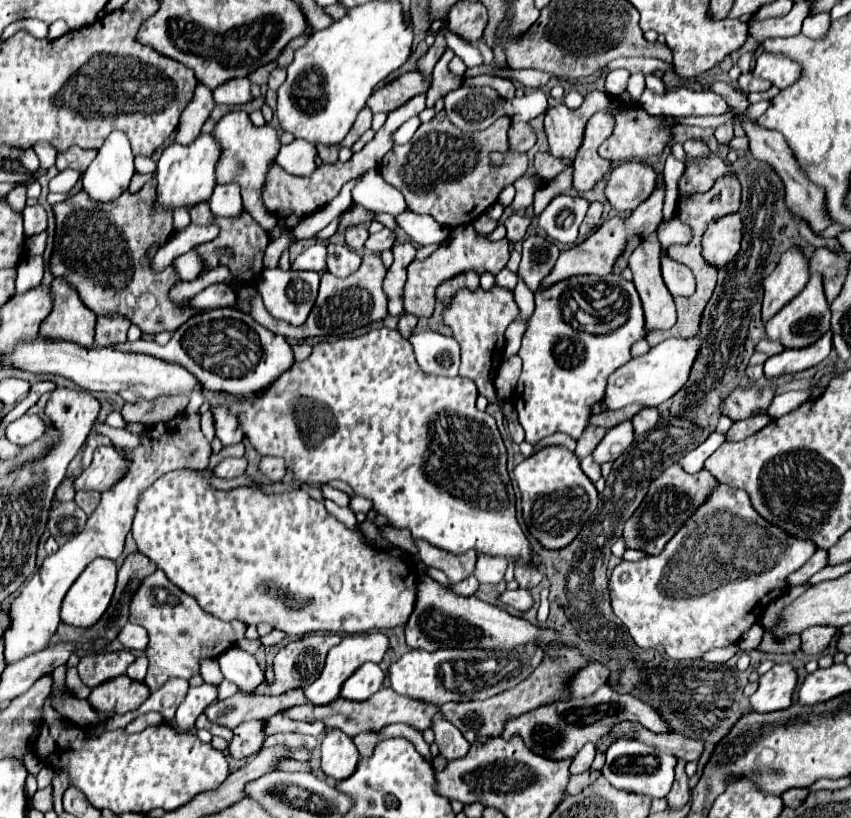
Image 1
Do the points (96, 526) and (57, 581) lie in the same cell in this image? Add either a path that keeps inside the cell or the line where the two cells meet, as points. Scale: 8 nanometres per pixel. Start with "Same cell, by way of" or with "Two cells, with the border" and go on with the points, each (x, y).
Same cell, by way of (75, 553)

